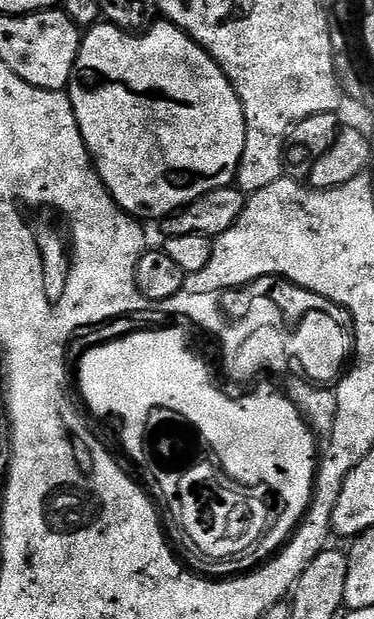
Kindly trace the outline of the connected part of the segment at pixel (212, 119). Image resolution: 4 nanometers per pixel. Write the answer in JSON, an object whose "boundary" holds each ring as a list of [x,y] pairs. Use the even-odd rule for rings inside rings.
{"boundary":[[[99,22],[94,27],[86,29],[85,35],[79,42],[79,53],[71,80],[65,89],[71,99],[73,114],[77,118],[77,126],[81,130],[81,138],[91,155],[91,161],[95,163],[95,169],[103,179],[103,184],[109,190],[109,194],[124,208],[130,216],[140,221],[158,221],[179,211],[185,205],[191,204],[197,198],[209,194],[209,190],[218,188],[230,188],[235,184],[235,175],[241,162],[241,154],[245,150],[245,114],[229,78],[221,70],[221,66],[215,59],[197,43],[192,36],[183,32],[177,25],[170,22],[152,23],[151,27],[142,34],[124,32],[115,24]]]}

